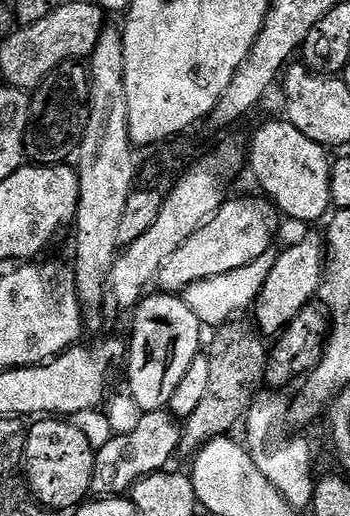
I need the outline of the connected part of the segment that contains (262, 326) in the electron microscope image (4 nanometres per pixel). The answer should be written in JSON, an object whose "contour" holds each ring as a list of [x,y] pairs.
{"contour":[[[320,234],[305,235],[298,243],[291,244],[285,252],[282,250],[275,265],[271,265],[271,273],[267,273],[267,281],[255,304],[256,330],[265,337],[280,335],[294,317],[318,298],[324,276],[325,240]]]}

